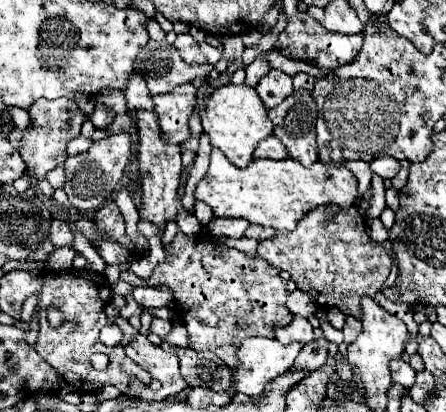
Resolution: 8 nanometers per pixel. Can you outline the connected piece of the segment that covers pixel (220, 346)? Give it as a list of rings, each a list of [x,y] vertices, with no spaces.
[[[205,231],[195,235],[177,233],[171,245],[165,245],[167,259],[165,271],[155,267],[147,285],[165,283],[175,293],[177,313],[189,331],[189,343],[197,351],[213,351],[225,365],[237,367],[237,345],[245,337],[273,337],[273,325],[287,325],[291,313],[285,307],[287,289],[279,271],[261,257],[247,257],[235,249],[223,249],[227,255],[215,255],[211,235]]]

